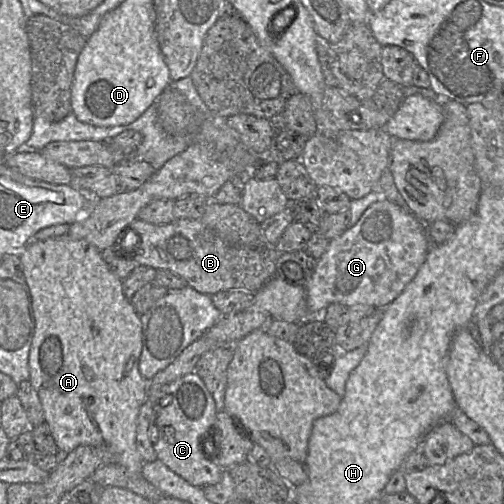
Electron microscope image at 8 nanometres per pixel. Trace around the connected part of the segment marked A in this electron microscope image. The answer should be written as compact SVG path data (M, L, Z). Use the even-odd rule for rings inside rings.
M68 235L49 238L42 241L30 241L20 252L22 275L32 296L32 307L35 317L35 331L29 353L29 381L36 390L44 412L44 422L49 427L53 439L62 454L68 454L81 445L106 446L113 463L125 471L141 475L144 461L136 446L137 419L141 406L147 400L147 383L139 371L139 359L142 351L142 323L130 300L122 289L122 280L115 276L107 266L105 254L94 245L83 239L75 239Z

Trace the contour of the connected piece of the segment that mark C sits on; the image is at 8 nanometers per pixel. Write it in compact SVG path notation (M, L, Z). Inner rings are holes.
M192 372L167 384L162 392L160 388L159 401L154 407L157 441L153 448L158 460L195 487L203 488L218 483L224 471L213 460L215 445L212 445L210 434L213 433L215 418L213 397L196 373Z

